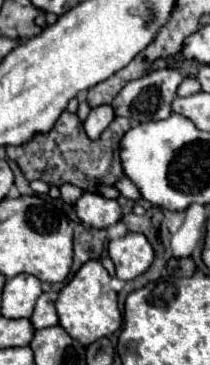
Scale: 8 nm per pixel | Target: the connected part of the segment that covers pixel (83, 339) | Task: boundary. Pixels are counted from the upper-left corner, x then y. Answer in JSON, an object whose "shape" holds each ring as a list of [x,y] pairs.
{"shape":[[[90,259],[74,273],[74,277],[58,293],[56,311],[60,317],[60,325],[72,339],[78,339],[82,345],[90,345],[100,337],[108,337],[122,325],[122,315],[118,311],[118,297],[108,287],[108,283],[110,275],[104,269],[104,265],[96,259]]]}

